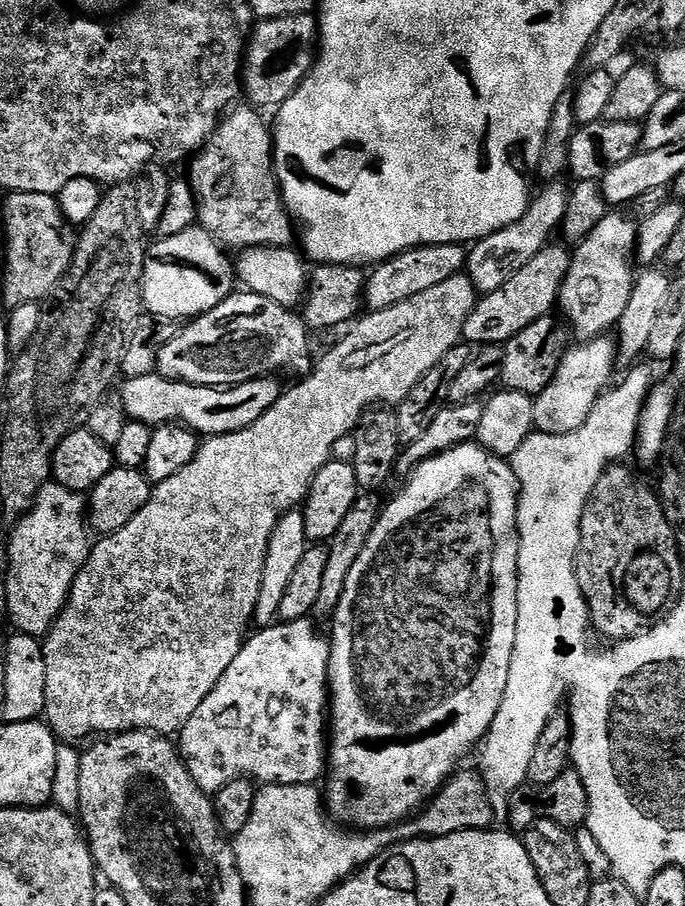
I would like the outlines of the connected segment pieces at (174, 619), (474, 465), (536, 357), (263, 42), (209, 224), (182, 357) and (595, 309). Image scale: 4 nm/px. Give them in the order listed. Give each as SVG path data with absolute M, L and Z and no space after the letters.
M461 274L442 282L442 286L434 286L422 294L414 294L414 298L406 298L406 302L398 302L398 306L390 306L390 310L361 315L343 333L345 336L320 361L319 359L315 361L311 371L301 379L305 379L301 384L294 385L289 392L288 389L281 391L278 402L273 408L266 410L266 414L262 414L262 418L258 418L254 426L246 426L246 430L230 434L207 437L199 445L189 465L183 466L182 470L178 470L176 474L153 487L150 502L146 502L146 506L142 506L142 510L138 510L138 514L134 514L134 518L130 518L130 522L126 522L122 530L111 532L109 536L100 536L93 543L88 561L82 566L78 578L74 578L68 601L64 603L60 617L52 623L52 628L42 640L46 658L46 706L43 719L56 735L57 741L76 742L72 740L84 739L87 741L101 734L118 732L155 732L165 738L172 738L183 730L186 722L194 718L194 710L202 706L206 694L210 694L210 690L218 686L230 662L238 658L253 627L258 606L258 590L262 590L262 570L266 566L266 550L270 546L270 534L274 534L274 526L278 526L284 515L299 509L308 499L312 479L318 474L318 470L322 470L322 466L326 466L329 460L333 459L334 444L340 438L355 433L365 412L377 406L399 406L406 398L406 394L410 394L410 390L414 390L414 386L422 382L425 374L434 370L434 366L442 362L444 355L453 346L461 343L466 318L470 318L477 299L478 293L476 287L472 285L472 279L466 274Z
M469 442L459 444L436 456L424 460L416 468L416 471L407 477L408 485L393 498L392 501L383 505L378 522L372 528L370 538L366 546L362 546L362 554L358 554L358 562L350 570L350 578L346 578L346 590L342 590L342 598L338 602L334 615L331 617L332 632L330 631L330 643L332 653L330 654L330 666L328 667L328 691L330 693L330 739L328 742L328 759L326 761L328 780L328 792L326 788L326 811L333 821L340 826L351 826L356 830L367 830L369 828L385 828L391 824L397 824L400 820L420 811L437 792L443 788L449 776L461 767L460 759L477 751L478 745L488 735L490 726L498 714L498 706L502 706L502 698L506 694L506 678L510 678L510 658L514 654L514 642L512 633L518 626L518 578L520 571L516 569L516 559L520 553L520 531L516 529L516 511L520 505L520 486L516 483L516 475L511 463L505 457L495 456L481 448L479 443Z
M556 314L538 318L538 322L514 334L514 338L503 345L504 357L499 383L510 392L521 392L533 398L539 396L542 390L546 390L546 386L550 386L554 374L560 369L562 358L570 347L568 336L570 337L569 325Z
M312 12L260 20L248 37L242 69L242 90L257 109L279 106L308 77L318 55L320 25Z
M236 106L221 119L212 137L203 148L191 157L192 169L186 173L196 196L196 215L199 227L219 240L225 249L243 250L246 248L286 248L294 240L294 221L288 215L284 195L276 180L276 161L274 159L274 132L263 120L255 107Z
M247 290L233 291L214 310L181 328L184 329L177 336L175 333L158 352L158 371L168 380L226 388L271 377L279 368L304 374L313 359L310 329L303 319L295 311L278 306L278 302Z
M609 211L608 216L590 230L586 239L575 245L566 282L562 282L559 311L571 331L575 335L577 332L584 342L603 337L608 331L611 333L630 303L638 224L635 219L632 221L620 212L623 211Z

